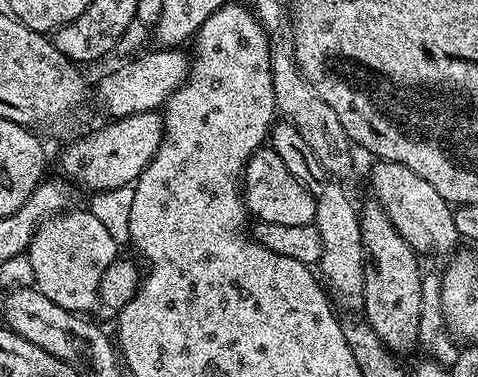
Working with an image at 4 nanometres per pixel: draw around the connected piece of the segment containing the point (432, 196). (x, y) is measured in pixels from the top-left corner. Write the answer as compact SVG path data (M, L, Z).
M382 160L374 165L372 195L383 206L387 218L391 218L395 230L403 234L403 238L418 257L448 257L458 247L456 244L459 244L459 237L455 230L453 208L439 194L439 190L435 190L431 182L419 178L419 174L407 170L407 166L402 164Z

